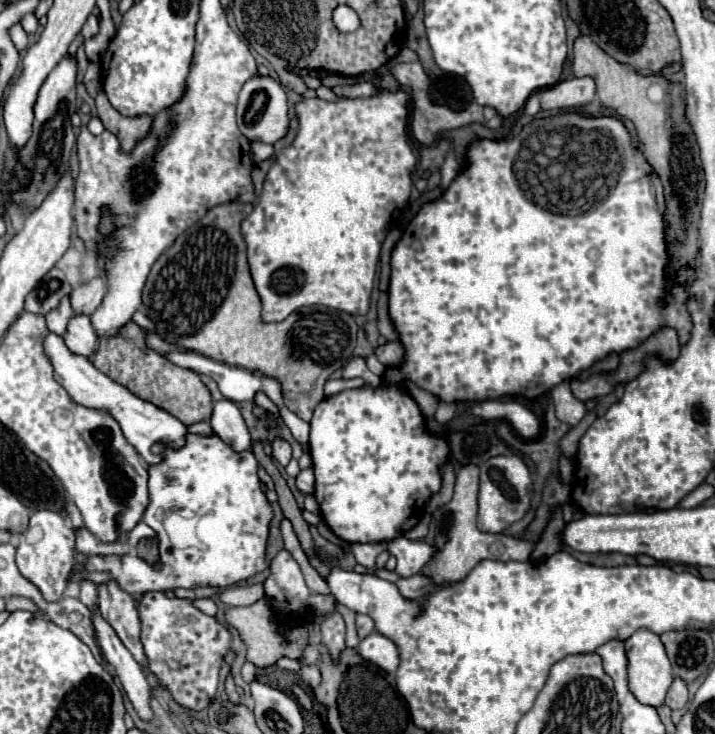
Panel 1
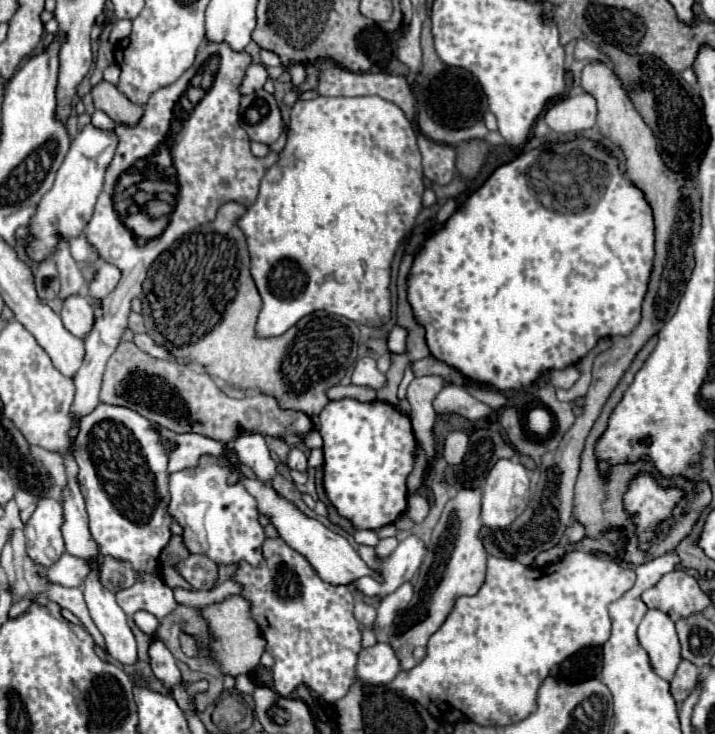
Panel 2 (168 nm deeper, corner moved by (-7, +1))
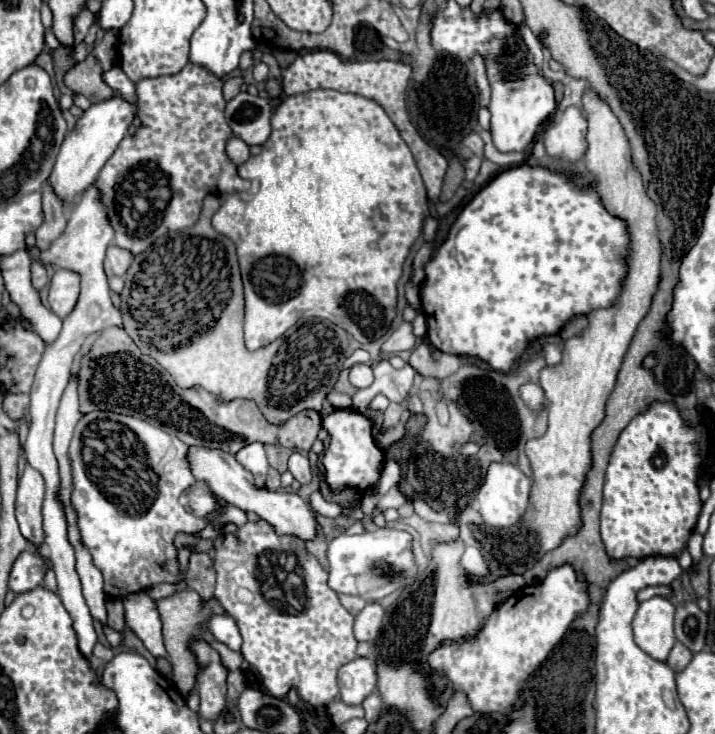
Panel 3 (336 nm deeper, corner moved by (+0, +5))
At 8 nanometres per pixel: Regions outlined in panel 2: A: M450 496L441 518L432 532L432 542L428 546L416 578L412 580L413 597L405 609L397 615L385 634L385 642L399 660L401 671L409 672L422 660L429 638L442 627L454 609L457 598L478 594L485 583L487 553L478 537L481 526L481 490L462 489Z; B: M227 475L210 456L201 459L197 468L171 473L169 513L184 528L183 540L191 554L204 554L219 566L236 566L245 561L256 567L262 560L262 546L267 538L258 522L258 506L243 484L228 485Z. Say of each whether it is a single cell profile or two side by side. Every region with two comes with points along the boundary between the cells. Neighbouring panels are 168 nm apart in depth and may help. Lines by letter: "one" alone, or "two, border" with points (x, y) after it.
A: one
B: one

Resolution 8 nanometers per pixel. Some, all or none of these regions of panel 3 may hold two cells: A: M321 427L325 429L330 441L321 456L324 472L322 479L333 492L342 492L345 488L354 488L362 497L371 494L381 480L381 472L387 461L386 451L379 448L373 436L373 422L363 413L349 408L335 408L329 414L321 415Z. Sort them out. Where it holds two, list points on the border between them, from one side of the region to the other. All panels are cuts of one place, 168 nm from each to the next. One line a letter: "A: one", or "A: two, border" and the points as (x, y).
A: one

